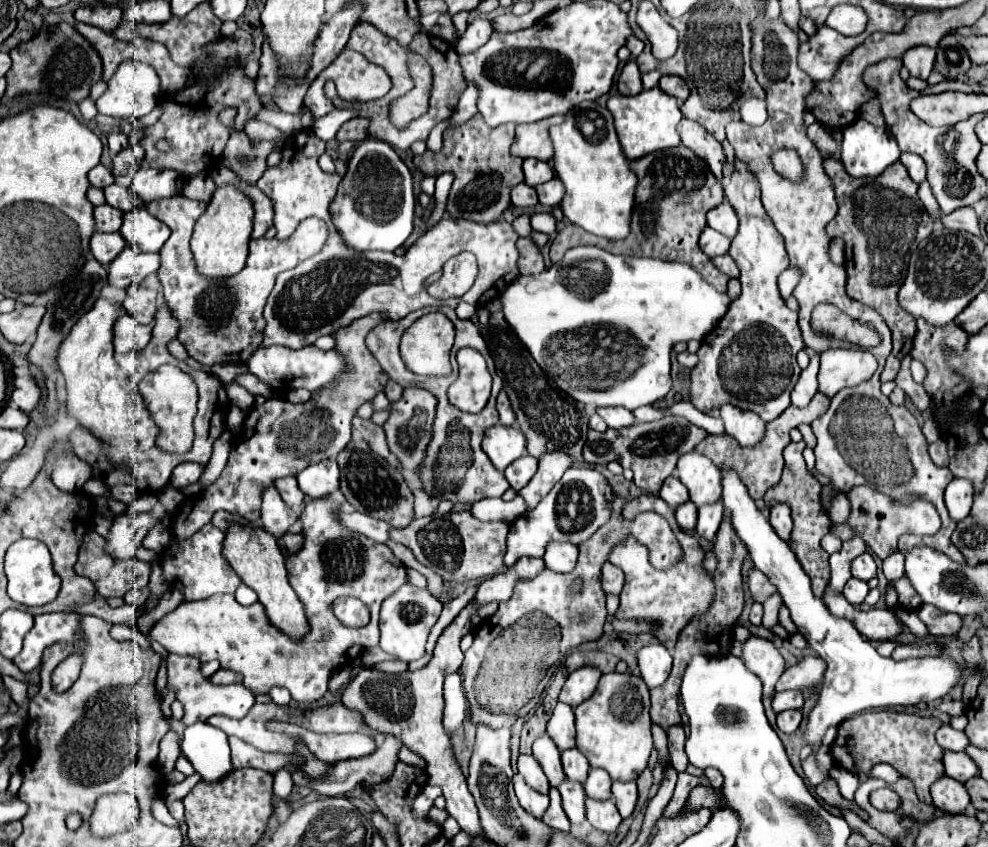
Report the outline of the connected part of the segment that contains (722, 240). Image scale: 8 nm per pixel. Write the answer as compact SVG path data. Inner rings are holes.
M705 228L703 234L701 234L701 238L699 238L699 246L701 246L701 250L703 250L709 258L715 258L715 256L725 254L725 252L729 250L729 244L731 244L731 240L725 238L723 234L719 234L719 232L713 230L713 228Z

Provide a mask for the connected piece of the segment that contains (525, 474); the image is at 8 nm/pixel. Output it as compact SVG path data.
M525 454L523 458L517 458L511 462L511 466L505 468L505 478L509 480L513 490L521 490L537 472L537 458Z

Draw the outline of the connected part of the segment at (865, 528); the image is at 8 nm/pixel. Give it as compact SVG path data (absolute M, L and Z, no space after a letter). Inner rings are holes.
M869 486L851 488L847 492L847 498L851 504L851 514L849 514L847 524L855 530L857 536L861 536L865 540L865 544L881 560L891 556L893 552L897 552L897 540L901 534L905 534L905 532L937 534L937 530L941 528L941 520L939 520L937 510L929 502L923 502L921 498L915 498L909 506L903 506L903 504L891 500L889 496L885 496L883 492L869 488Z

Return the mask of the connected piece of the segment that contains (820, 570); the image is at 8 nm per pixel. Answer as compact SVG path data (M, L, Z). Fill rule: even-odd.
M791 442L783 450L783 456L785 456L783 478L777 486L773 486L765 494L765 502L769 508L775 504L789 504L793 524L797 526L797 535L791 535L789 546L795 552L805 574L811 578L815 598L821 598L825 592L825 586L829 582L829 554L825 554L825 550L821 550L821 538L831 530L831 520L821 506L821 498L819 498L821 496L821 484L817 482L817 478L813 478L807 472L807 466L805 466L805 460L801 454L803 448L805 448L805 442Z

